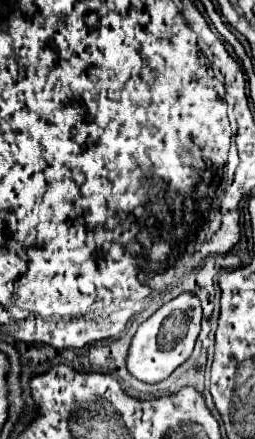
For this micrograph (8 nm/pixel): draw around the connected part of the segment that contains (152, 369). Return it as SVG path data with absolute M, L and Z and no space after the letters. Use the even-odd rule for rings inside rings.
M179 294L171 302L163 304L151 318L147 318L137 334L133 336L133 342L127 352L127 370L133 378L145 382L145 384L157 384L171 376L175 368L179 368L193 352L195 340L201 330L201 302L195 294Z

